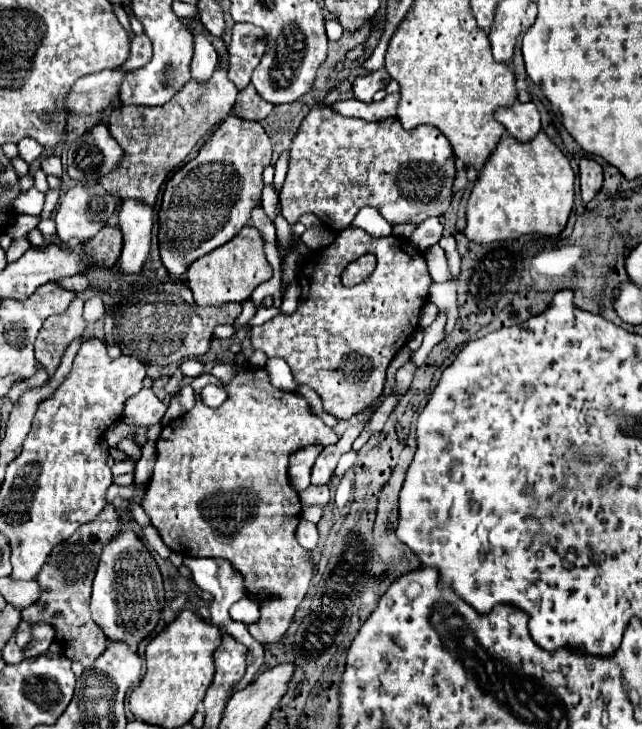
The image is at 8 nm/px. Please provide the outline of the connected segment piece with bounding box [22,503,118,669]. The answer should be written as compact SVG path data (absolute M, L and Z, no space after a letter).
M112 503L98 515L96 521L84 523L78 531L68 537L60 547L52 551L48 563L42 567L36 581L40 583L40 599L22 611L22 619L30 623L48 623L56 631L56 643L60 645L62 653L72 659L80 661L86 669L94 665L94 661L104 653L108 641L104 633L90 617L90 587L92 579L100 561L102 549L118 535L118 515Z

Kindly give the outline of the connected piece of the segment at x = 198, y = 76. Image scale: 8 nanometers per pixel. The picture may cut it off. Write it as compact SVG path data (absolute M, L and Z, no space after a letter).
M192 31L192 35L194 35L194 59L190 65L190 73L192 73L192 79L196 79L200 85L204 85L204 83L208 83L208 79L212 77L212 73L218 65L218 53L204 35L200 35L196 31Z

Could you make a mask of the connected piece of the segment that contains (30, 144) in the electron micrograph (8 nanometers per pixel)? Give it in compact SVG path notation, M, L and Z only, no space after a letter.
M30 137L18 141L18 157L24 159L26 163L32 163L34 159L38 159L42 155L42 151L44 151L44 147Z

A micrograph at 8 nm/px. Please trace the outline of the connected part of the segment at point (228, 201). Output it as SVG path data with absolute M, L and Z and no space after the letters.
M230 115L216 127L212 137L202 145L198 157L188 161L170 177L158 211L158 223L160 223L158 243L160 243L162 263L172 279L184 275L192 261L230 241L248 223L252 207L260 203L260 193L264 185L262 171L270 163L270 159L272 159L272 145L262 125L256 121L246 121L246 119L238 119L236 115Z

